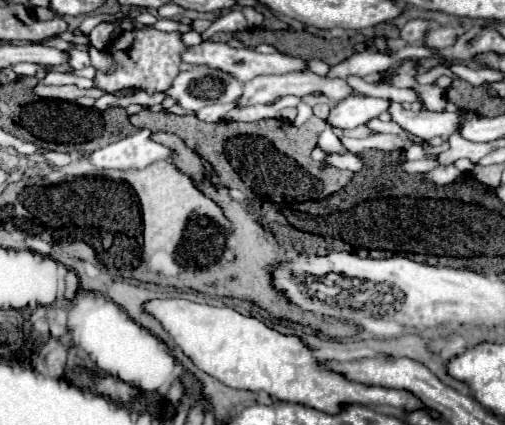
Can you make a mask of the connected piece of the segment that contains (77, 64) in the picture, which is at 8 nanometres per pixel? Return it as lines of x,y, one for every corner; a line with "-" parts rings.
71,48
69,50
71,58
69,58
69,64
75,68
75,70
83,70
85,66
91,66
91,60
89,60
89,54
77,50
77,48

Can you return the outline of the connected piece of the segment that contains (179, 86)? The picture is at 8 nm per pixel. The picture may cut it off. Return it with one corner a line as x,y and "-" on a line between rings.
209,66
181,70
165,96
173,98
185,110
199,110
209,104
235,102
243,94
243,84
231,74
221,74

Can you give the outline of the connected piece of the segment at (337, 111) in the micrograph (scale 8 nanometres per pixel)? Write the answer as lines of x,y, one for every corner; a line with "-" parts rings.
355,96
355,98
345,98
341,102
337,102
329,116
327,116
327,124
333,128
357,128
365,122
369,122
371,118
377,118
381,112
385,112
389,106
389,102
385,98
371,98
371,96

